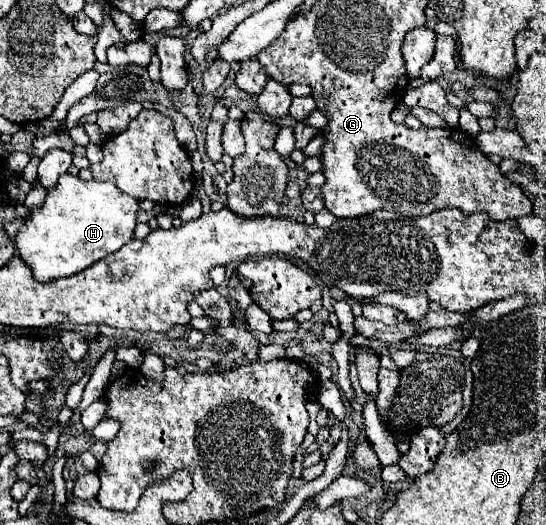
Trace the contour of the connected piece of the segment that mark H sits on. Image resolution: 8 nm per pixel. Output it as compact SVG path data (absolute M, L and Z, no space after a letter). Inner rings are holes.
M70 173L58 179L58 185L46 193L40 209L30 211L30 221L16 235L18 255L32 267L38 281L52 281L78 273L108 253L118 251L132 239L140 203L116 189L116 185L96 179L82 181Z

